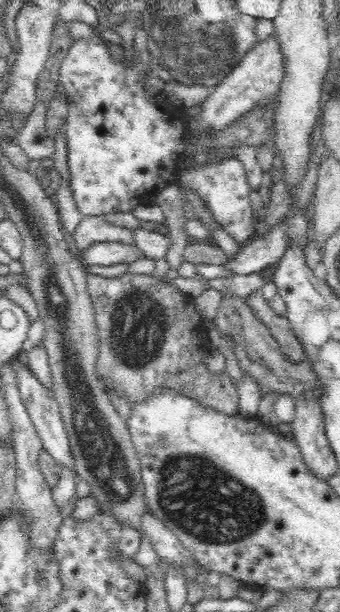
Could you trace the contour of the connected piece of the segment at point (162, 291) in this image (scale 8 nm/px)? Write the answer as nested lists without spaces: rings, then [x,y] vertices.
[[[126,272],[119,277],[105,278],[100,275],[87,273],[87,289],[92,299],[92,305],[94,305],[94,318],[96,319],[96,325],[98,325],[98,336],[99,336],[99,354],[97,361],[96,371],[100,372],[100,380],[104,382],[104,388],[115,389],[115,392],[119,392],[123,395],[129,404],[136,401],[145,399],[152,391],[166,386],[168,388],[176,389],[184,395],[188,395],[194,399],[198,399],[203,405],[212,407],[217,411],[223,412],[227,415],[238,415],[240,412],[240,401],[238,401],[238,387],[234,377],[220,368],[220,372],[216,372],[216,368],[212,368],[212,364],[208,364],[208,339],[204,340],[204,332],[200,332],[200,328],[204,328],[206,321],[202,319],[200,313],[196,311],[196,303],[193,302],[188,294],[180,291],[180,288],[174,284],[170,286],[167,281],[162,281],[158,277],[154,277],[154,274],[134,274]]]

